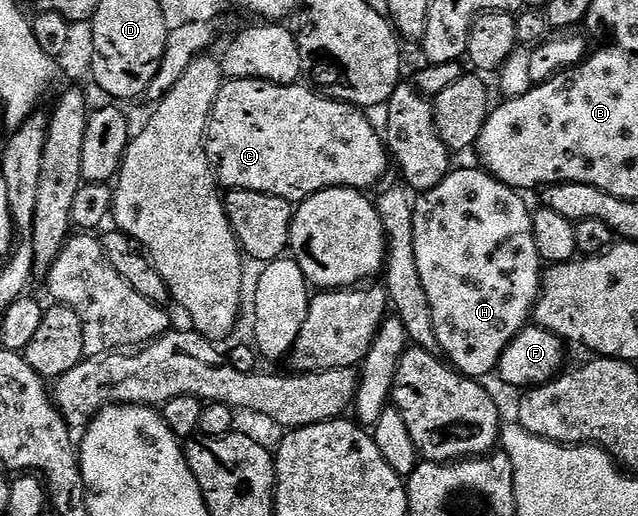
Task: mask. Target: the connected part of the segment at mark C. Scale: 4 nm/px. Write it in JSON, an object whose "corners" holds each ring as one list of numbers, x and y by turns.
{"corners":[[233,79,224,82,219,90,217,101,213,105,211,115,207,119,207,158,210,159,215,178,224,188,236,191,256,191,257,193,269,193,273,197,291,200,298,205,318,191,324,191,330,187,352,187,355,191,370,192,370,187,375,187,387,175,387,163,389,167,389,152,384,139,379,131,366,119,360,108,352,107,350,103,341,103,338,99,327,99,318,90,310,91,304,85,292,85,290,83,270,83,260,79]]}

